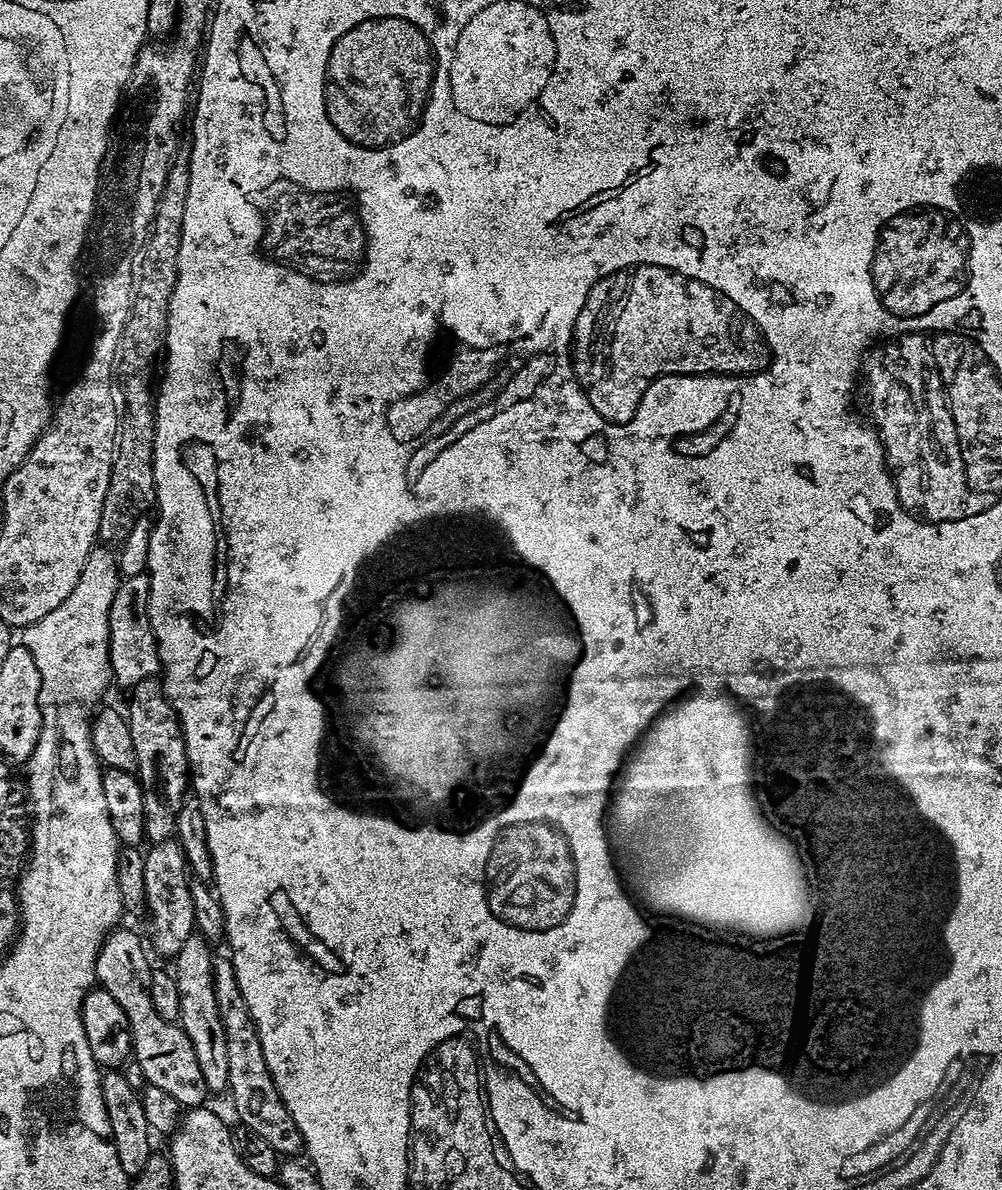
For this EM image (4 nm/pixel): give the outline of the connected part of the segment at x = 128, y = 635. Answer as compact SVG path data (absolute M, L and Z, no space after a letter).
M145 573L125 576L120 581L114 594L114 602L110 602L108 621L110 622L110 666L113 681L121 684L124 690L130 690L143 680L151 680L161 671L160 655L156 645L156 636L152 633L148 617L148 599L150 598L150 582Z

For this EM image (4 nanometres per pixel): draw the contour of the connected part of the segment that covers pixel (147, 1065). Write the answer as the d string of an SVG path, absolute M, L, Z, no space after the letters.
M117 927L105 936L100 953L96 956L99 987L105 988L118 1001L118 1006L126 1010L126 1018L132 1031L134 1059L142 1066L147 1083L170 1094L170 1098L174 1098L174 1102L178 1102L185 1109L201 1107L207 1101L204 1099L209 1099L210 1093L202 1078L202 1066L198 1064L194 1042L190 1042L179 1023L162 1018L154 1010L150 1002L150 978L154 968L153 965L148 965L149 949L141 933L139 936L124 927Z

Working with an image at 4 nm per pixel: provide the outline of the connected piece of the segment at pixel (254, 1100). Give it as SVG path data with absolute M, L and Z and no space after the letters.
M217 955L212 962L212 973L214 996L218 998L222 1028L226 1034L227 1091L232 1092L232 1108L236 1111L237 1118L244 1123L243 1127L252 1135L270 1142L270 1146L274 1146L274 1150L280 1153L281 1157L295 1157L299 1153L296 1151L304 1148L304 1140L300 1137L300 1131L290 1110L286 1108L286 1102L282 1102L278 1094L278 1086L274 1086L274 1078L268 1073L260 1035L250 1018L250 1010L238 986L231 959L227 955Z

